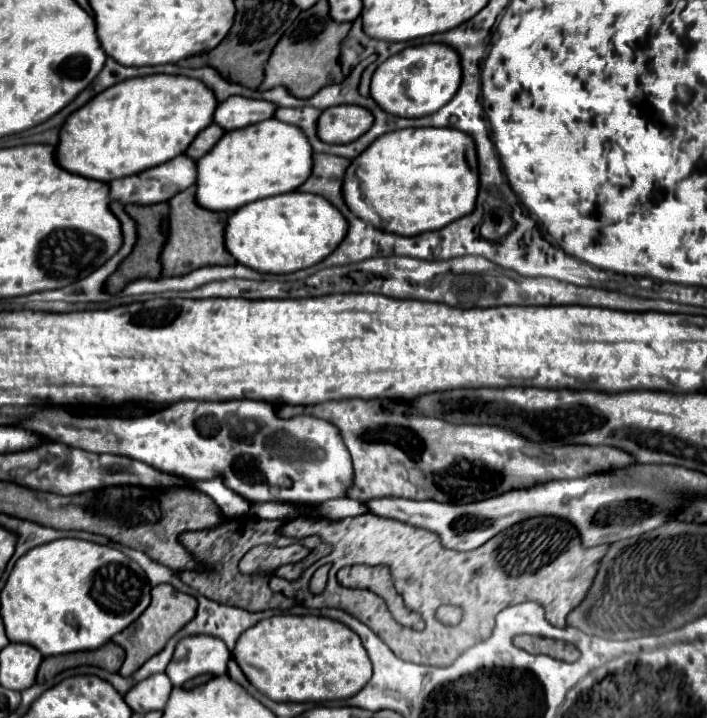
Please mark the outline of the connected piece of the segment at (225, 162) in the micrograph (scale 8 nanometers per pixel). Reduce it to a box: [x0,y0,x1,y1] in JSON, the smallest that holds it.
[198,119,312,211]

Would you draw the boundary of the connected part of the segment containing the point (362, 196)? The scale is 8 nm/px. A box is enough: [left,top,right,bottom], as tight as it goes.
[346,127,480,235]

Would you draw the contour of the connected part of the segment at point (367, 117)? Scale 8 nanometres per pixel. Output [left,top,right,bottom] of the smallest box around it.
[318,105,374,143]

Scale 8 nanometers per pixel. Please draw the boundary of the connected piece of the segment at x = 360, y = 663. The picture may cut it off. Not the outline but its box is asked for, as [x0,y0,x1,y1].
[232,615,372,701]

